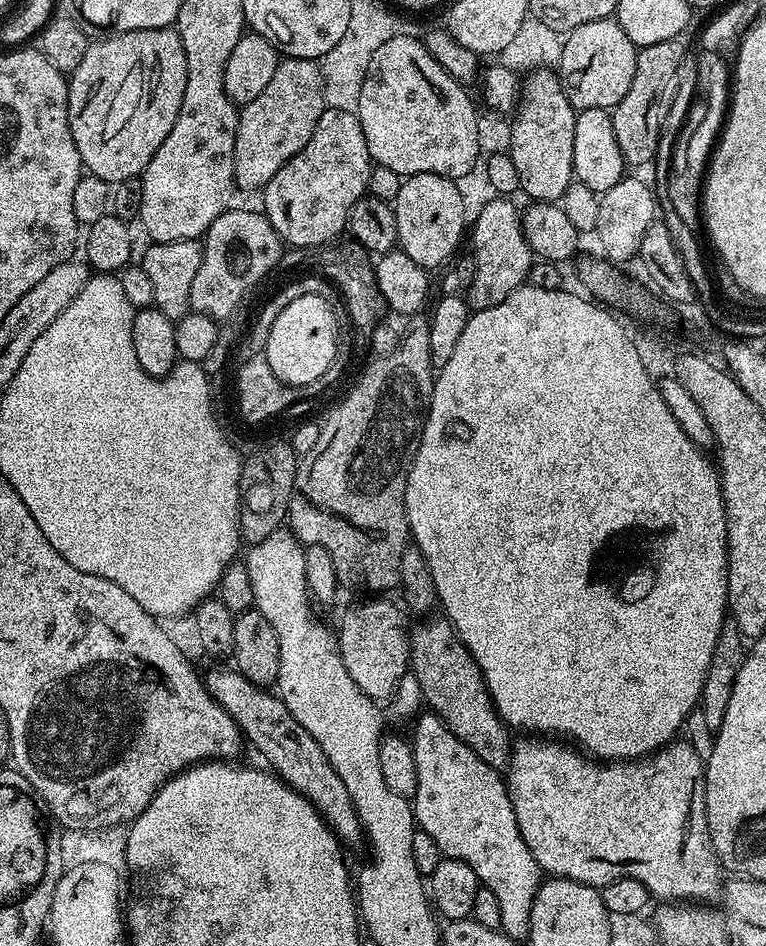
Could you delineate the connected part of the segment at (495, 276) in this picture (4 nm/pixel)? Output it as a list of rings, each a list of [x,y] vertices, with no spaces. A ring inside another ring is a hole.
[[[492,198],[492,201],[489,202],[488,205],[485,206],[484,209],[481,210],[480,213],[476,216],[476,221],[471,221],[470,224],[470,240],[472,236],[472,248],[470,248],[470,255],[474,258],[474,266],[476,269],[474,270],[474,282],[470,282],[470,286],[468,287],[466,293],[466,299],[468,301],[469,309],[481,312],[482,310],[486,310],[490,306],[498,306],[498,302],[502,302],[506,298],[510,298],[510,294],[514,294],[514,290],[518,290],[519,288],[525,287],[526,281],[528,279],[528,271],[532,269],[532,265],[534,263],[534,257],[532,251],[530,250],[530,246],[526,242],[526,238],[524,237],[524,225],[522,223],[522,212],[518,207],[515,208],[512,205],[513,201],[508,198]]]

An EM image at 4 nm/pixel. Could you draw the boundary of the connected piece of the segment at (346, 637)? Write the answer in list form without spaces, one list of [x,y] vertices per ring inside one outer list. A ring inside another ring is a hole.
[[[368,598],[365,599],[368,601],[350,607],[340,620],[337,637],[340,644],[340,657],[350,678],[354,679],[360,691],[377,702],[384,701],[384,698],[391,699],[395,695],[401,678],[407,673],[410,666],[410,640],[407,629],[404,630],[399,610],[384,599],[386,598]]]

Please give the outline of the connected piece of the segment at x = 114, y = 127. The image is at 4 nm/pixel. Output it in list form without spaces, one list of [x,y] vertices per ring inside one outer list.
[[[169,26],[167,28],[151,28],[150,30],[130,30],[129,32],[112,32],[105,40],[93,39],[88,45],[86,54],[82,58],[82,62],[78,62],[78,70],[74,70],[67,77],[68,82],[68,121],[70,122],[70,134],[74,138],[74,146],[78,146],[78,154],[80,155],[81,165],[91,175],[97,176],[105,180],[110,186],[116,185],[123,180],[137,179],[144,171],[150,162],[150,158],[154,158],[154,154],[158,154],[158,146],[162,146],[162,142],[166,142],[166,134],[170,134],[170,129],[174,126],[174,118],[178,118],[178,110],[182,110],[182,94],[186,94],[186,50],[182,50],[182,38],[176,33],[175,27]]]

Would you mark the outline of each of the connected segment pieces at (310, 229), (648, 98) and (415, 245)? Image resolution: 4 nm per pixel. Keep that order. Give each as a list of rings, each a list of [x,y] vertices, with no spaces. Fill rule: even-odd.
[[[325,107],[322,118],[318,118],[318,126],[314,126],[314,134],[310,134],[310,142],[306,142],[306,146],[302,146],[302,150],[287,160],[282,170],[278,170],[278,174],[274,174],[274,178],[264,185],[262,211],[285,245],[290,244],[288,246],[293,249],[315,250],[335,241],[339,237],[336,235],[347,229],[348,215],[354,202],[361,200],[368,191],[368,175],[373,167],[372,155],[366,146],[366,134],[362,134],[355,112]]]
[[[679,39],[654,42],[654,46],[646,46],[636,53],[630,90],[626,90],[626,98],[611,109],[614,138],[618,142],[618,150],[622,150],[625,165],[632,167],[633,164],[640,168],[655,161],[662,122],[666,122],[673,86],[678,80],[678,66],[686,55],[686,49],[680,43]]]
[[[418,174],[409,176],[401,183],[398,198],[394,202],[396,221],[398,222],[398,248],[405,252],[418,266],[435,270],[439,264],[451,261],[457,255],[456,247],[460,239],[466,236],[466,220],[464,224],[464,196],[460,193],[461,185],[454,180],[447,180],[438,174]]]

